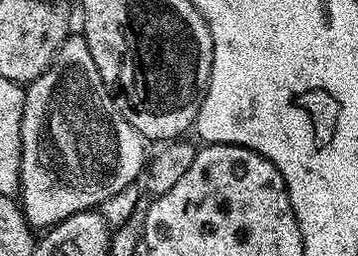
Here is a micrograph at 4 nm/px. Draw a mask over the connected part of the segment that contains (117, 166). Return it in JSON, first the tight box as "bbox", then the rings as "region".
{"bbox":[18,33,145,229],"region":[[[71,33],[50,70],[26,84],[21,117],[23,157],[18,202],[32,228],[50,229],[76,211],[98,208],[145,171],[142,135],[125,121],[103,83],[82,34]]]}

